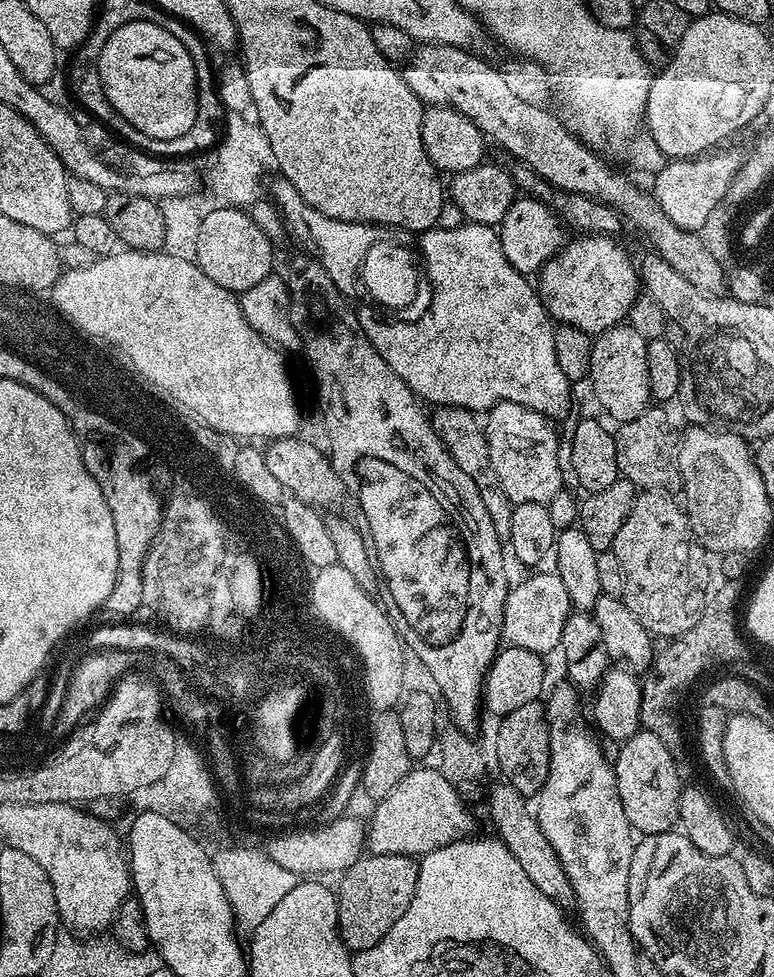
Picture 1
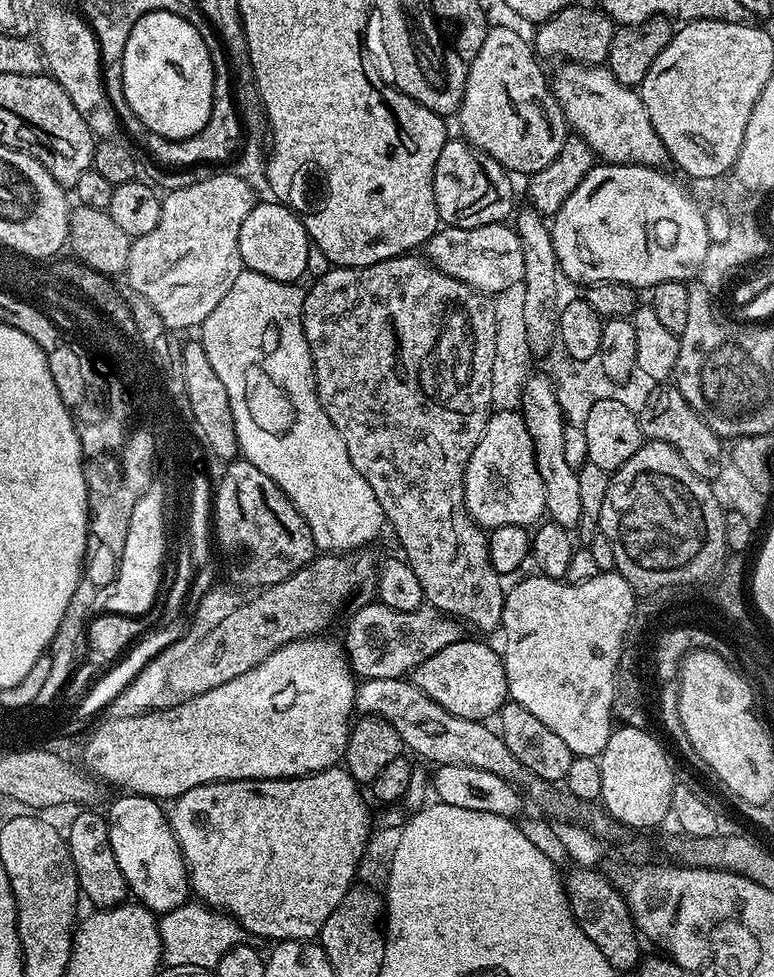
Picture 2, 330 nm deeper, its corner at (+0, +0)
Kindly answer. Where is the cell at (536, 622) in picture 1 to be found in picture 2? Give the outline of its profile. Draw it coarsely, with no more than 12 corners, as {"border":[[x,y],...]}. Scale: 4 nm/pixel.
{"border":[[366,602],[342,644],[361,679],[405,677],[462,636],[431,606]]}

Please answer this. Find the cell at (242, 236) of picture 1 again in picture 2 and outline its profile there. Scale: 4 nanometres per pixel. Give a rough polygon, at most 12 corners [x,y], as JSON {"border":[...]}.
{"border":[[253,204],[238,250],[245,269],[305,279],[304,223],[287,204]]}

